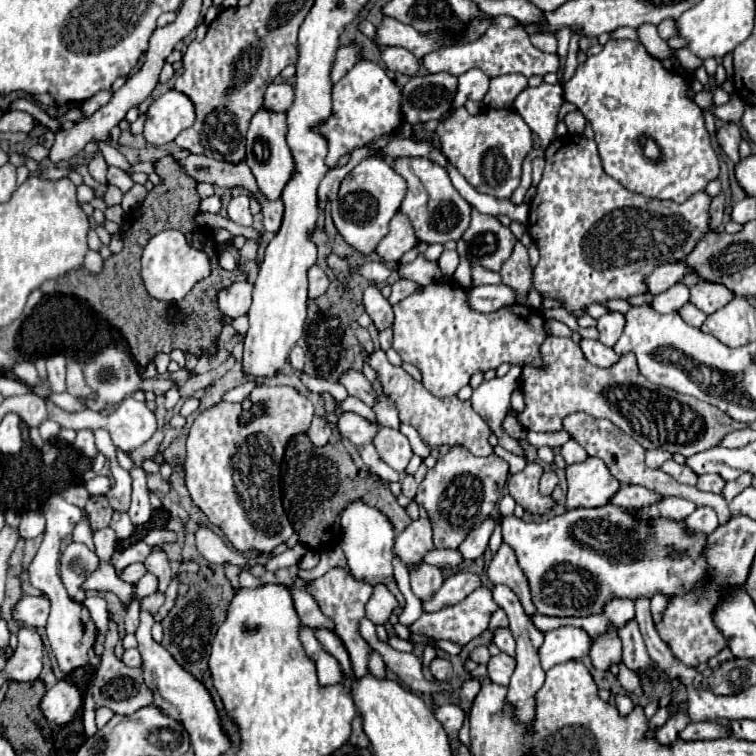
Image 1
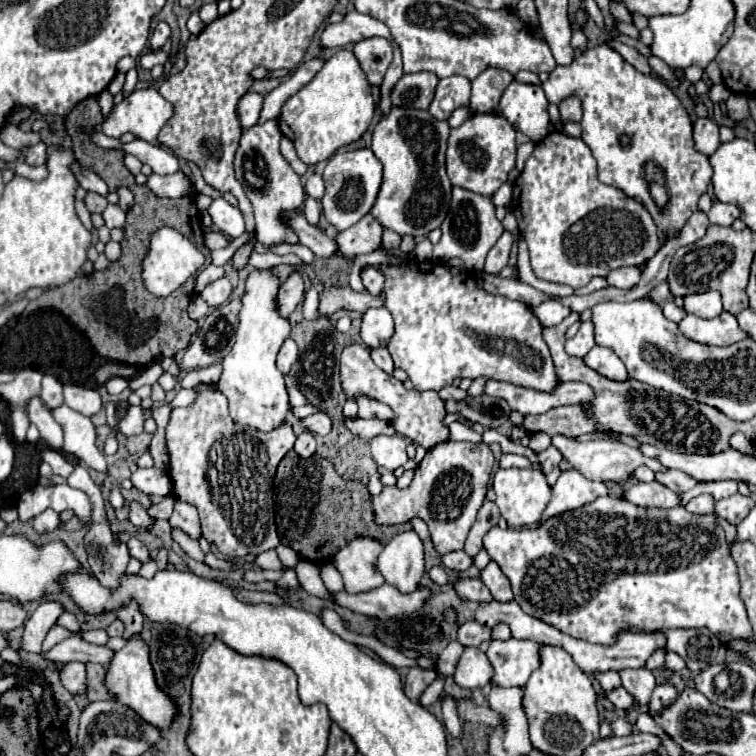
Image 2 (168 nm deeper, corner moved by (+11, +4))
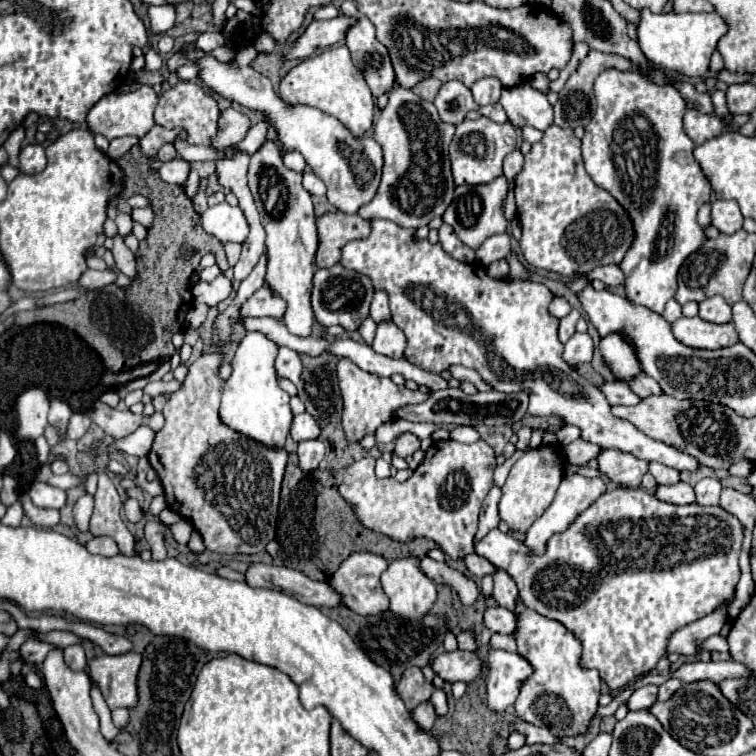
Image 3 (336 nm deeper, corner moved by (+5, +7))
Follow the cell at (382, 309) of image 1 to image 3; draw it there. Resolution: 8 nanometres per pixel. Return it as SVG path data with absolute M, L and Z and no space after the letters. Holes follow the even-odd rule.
M382 320L378 322L378 330L372 342L372 350L390 358L402 358L406 348L406 336L404 332L392 322L392 320Z

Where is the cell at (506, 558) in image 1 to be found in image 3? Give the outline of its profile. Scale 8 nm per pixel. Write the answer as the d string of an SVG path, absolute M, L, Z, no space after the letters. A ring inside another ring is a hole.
M502 570L494 572L494 592L492 592L492 596L500 606L514 610L514 604L518 600L518 588L516 588L514 580Z

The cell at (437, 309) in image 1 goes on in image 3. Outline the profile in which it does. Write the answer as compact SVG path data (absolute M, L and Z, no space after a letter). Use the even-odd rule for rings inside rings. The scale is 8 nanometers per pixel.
M372 220L372 234L366 240L348 242L342 248L340 264L354 272L366 274L372 280L374 288L388 292L392 320L406 334L408 344L406 344L404 358L410 364L416 364L422 370L432 374L440 374L456 364L474 368L488 384L492 384L494 390L500 390L500 392L506 392L506 382L518 382L520 390L530 396L528 414L560 416L566 424L574 424L582 430L582 440L590 440L592 444L598 444L598 446L620 448L642 460L648 460L648 462L654 460L654 462L672 466L676 470L696 472L702 468L698 460L694 460L694 456L686 452L678 452L676 448L664 442L652 440L636 426L632 426L628 420L616 418L610 412L610 404L606 402L604 394L562 360L564 344L558 340L558 334L556 334L558 318L548 314L548 304L552 302L552 294L544 284L530 282L530 280L526 282L494 280L484 272L482 264L478 262L462 264L452 256L448 256L440 244L430 244L428 240L416 240L414 230L400 228L390 220Z

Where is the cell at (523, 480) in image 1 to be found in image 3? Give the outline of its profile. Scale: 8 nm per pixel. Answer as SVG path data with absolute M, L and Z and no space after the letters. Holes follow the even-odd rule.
M540 446L528 454L524 454L510 470L506 484L502 486L502 500L500 500L500 518L508 522L510 530L514 532L528 532L538 516L552 504L558 484L562 482L564 470L564 456L558 446Z

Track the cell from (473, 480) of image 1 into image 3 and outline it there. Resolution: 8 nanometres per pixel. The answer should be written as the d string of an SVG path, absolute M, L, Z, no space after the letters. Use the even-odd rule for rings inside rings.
M440 440L432 444L422 464L406 482L396 482L394 478L378 480L374 474L374 458L362 458L344 472L338 490L352 504L358 520L366 528L400 542L416 536L430 538L444 554L458 560L474 552L478 514L486 494L494 486L494 468L494 450L484 440L474 444Z

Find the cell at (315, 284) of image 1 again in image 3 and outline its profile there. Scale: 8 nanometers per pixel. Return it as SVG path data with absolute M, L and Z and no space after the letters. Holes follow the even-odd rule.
M262 286L252 298L248 298L248 302L242 306L242 316L268 316L268 318L276 318L282 320L286 312L286 300L282 300L282 296L278 296L272 288Z

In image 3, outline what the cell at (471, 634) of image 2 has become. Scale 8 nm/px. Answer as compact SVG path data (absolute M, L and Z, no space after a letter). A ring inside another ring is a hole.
M464 630L464 632L458 634L458 648L460 650L470 650L470 652L478 650L478 642L476 642L476 638L470 630Z

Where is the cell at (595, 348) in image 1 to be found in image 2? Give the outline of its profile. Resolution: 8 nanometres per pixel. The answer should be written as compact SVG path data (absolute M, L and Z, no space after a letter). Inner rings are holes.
M596 345L590 349L590 353L584 357L584 363L612 381L628 381L626 365L616 357L614 351L608 351L606 347Z

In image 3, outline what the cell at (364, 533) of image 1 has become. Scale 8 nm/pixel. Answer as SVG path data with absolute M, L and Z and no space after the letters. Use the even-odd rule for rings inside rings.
M354 552L334 572L334 576L330 578L330 584L334 586L334 590L338 590L344 596L344 604L356 614L362 614L362 616L380 614L388 608L388 596L384 594L380 584L380 574L386 570L386 566L388 562L384 556L378 556L372 552Z

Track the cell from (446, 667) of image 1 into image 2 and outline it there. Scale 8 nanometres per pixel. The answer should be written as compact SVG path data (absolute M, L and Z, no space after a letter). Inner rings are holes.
M414 667L408 671L406 681L404 681L404 693L410 701L418 703L422 691L436 679L436 671L426 671L422 667Z

